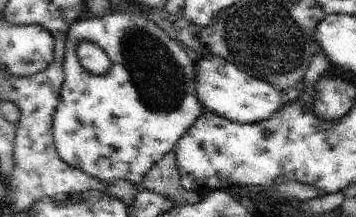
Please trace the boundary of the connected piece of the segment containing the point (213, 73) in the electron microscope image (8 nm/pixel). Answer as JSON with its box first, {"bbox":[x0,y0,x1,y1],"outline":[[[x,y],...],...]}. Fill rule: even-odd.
{"bbox":[194,56,286,124],"outline":[[[220,56],[194,57],[194,61],[195,94],[200,104],[209,112],[228,118],[230,121],[253,124],[269,119],[276,110],[279,110],[279,107],[286,105],[285,92],[276,89],[268,82],[247,76]]]}

